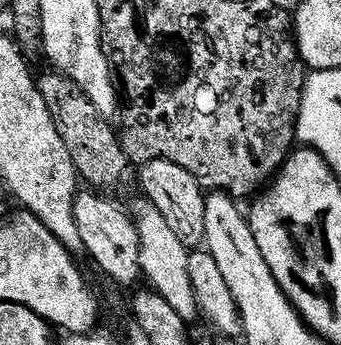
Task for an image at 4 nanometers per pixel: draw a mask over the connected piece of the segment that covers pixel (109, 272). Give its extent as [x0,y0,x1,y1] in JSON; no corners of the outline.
[73,190,141,286]

